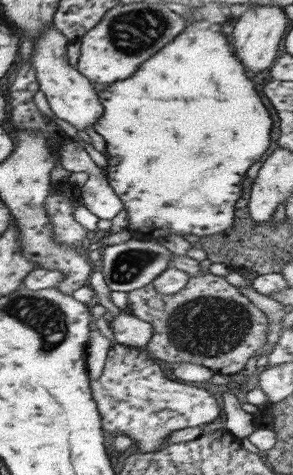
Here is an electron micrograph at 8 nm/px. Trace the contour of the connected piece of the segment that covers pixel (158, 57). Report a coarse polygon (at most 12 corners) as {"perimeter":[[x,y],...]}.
{"perimeter":[[185,24],[97,93],[126,229],[227,230],[271,118]]}

